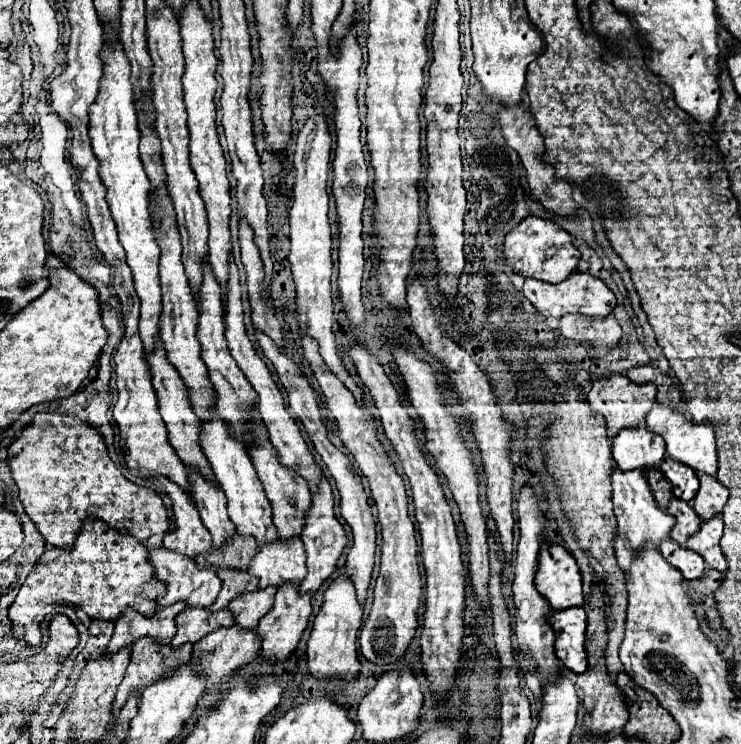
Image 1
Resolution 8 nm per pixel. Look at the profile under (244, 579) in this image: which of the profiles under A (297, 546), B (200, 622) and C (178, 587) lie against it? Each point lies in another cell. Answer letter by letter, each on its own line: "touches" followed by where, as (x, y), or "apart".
A: touches (255, 576)
B: touches (218, 609)
C: touches (221, 587)

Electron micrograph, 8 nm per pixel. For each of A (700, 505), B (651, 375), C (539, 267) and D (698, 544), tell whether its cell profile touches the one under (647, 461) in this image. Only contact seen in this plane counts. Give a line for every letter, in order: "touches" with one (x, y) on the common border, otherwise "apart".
A: apart
B: apart
C: apart
D: apart

